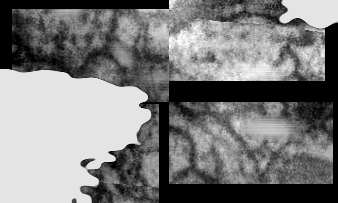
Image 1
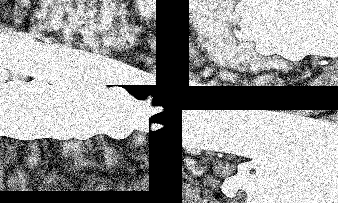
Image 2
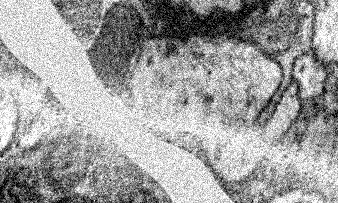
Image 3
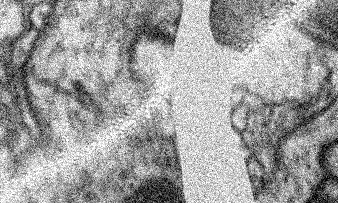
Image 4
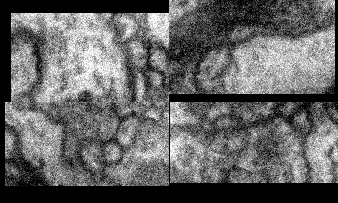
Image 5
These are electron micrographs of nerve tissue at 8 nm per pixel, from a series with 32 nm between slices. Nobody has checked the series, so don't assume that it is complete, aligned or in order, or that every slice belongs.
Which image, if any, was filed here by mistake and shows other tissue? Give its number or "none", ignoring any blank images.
3

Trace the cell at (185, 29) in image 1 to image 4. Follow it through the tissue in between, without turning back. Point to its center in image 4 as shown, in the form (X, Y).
(283, 62)

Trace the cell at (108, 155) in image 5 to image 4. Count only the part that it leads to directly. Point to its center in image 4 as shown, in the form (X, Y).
(254, 168)

